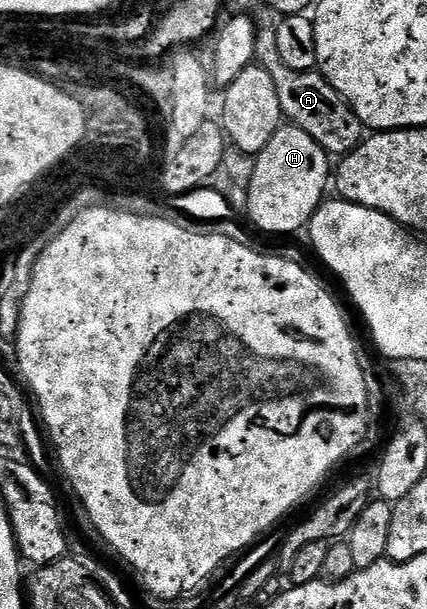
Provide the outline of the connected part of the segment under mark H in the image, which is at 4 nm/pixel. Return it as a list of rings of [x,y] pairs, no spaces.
[[[281,126],[270,142],[255,157],[253,180],[247,189],[247,218],[253,220],[264,232],[284,236],[307,225],[330,188],[330,157],[306,130]]]

